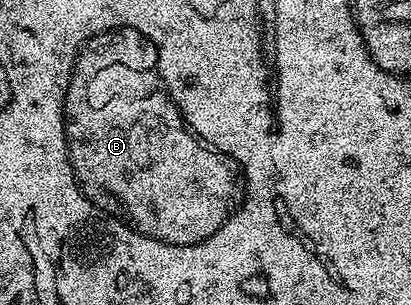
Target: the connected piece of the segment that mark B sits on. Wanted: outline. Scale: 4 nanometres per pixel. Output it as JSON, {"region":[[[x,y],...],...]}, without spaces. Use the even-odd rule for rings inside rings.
{"region":[[[117,28],[107,30],[105,34],[96,34],[93,38],[88,39],[86,48],[81,49],[80,53],[76,55],[76,67],[72,69],[72,79],[68,85],[68,91],[64,93],[64,135],[68,138],[68,158],[72,162],[72,171],[76,173],[76,183],[80,185],[80,191],[104,213],[123,220],[140,234],[150,236],[159,242],[175,246],[198,244],[202,240],[214,236],[214,232],[218,232],[218,228],[222,228],[222,224],[226,224],[228,217],[244,200],[246,187],[240,163],[221,150],[214,150],[211,146],[201,142],[189,130],[188,125],[184,123],[183,116],[180,115],[180,110],[172,101],[171,93],[160,80],[155,44],[148,38],[137,36],[131,29]],[[103,50],[112,50],[112,54],[100,54]]]}

